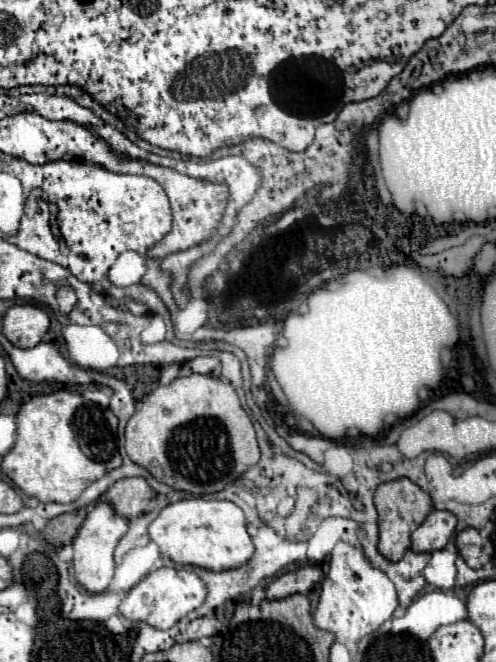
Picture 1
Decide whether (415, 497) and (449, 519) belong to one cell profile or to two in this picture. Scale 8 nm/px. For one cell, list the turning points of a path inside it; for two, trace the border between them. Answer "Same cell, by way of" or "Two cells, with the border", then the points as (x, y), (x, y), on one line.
Two cells, with the border (411, 549), (412, 533), (420, 525), (422, 525), (422, 523), (426, 520), (426, 517), (431, 513), (431, 510), (433, 510), (433, 508)

